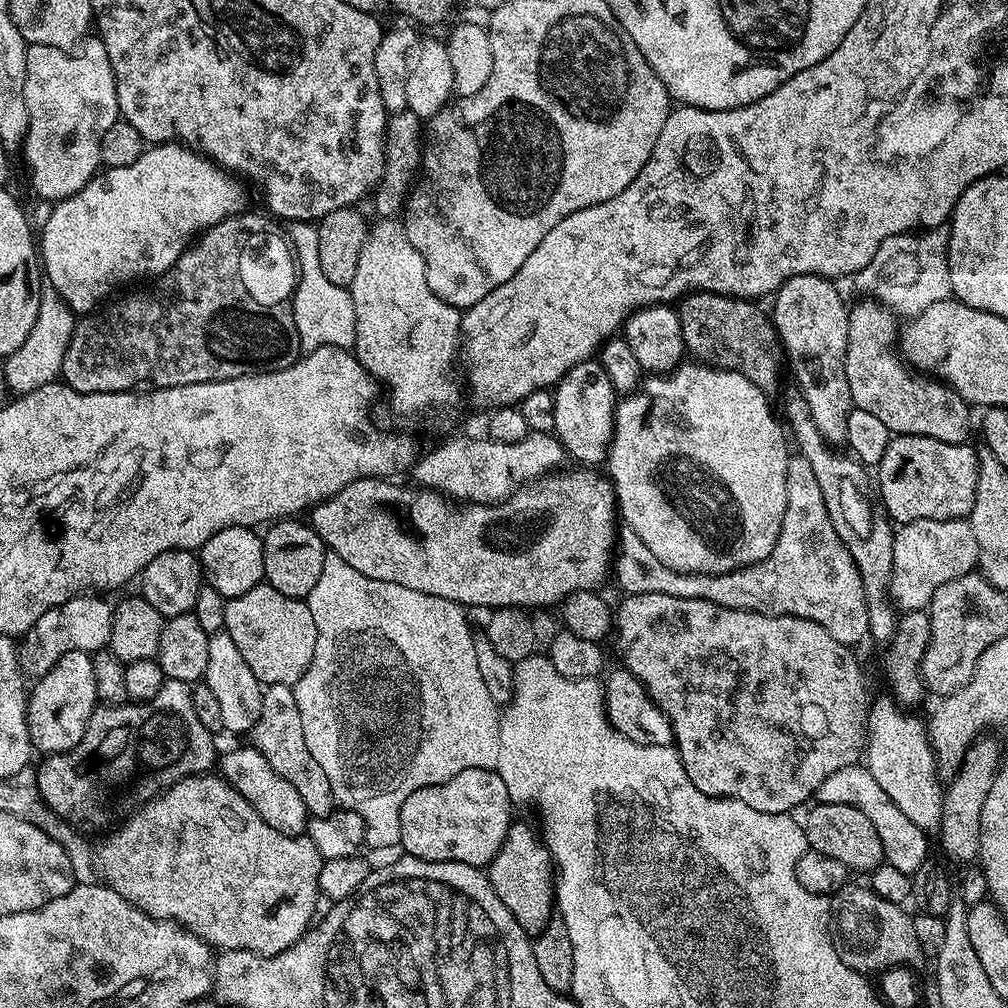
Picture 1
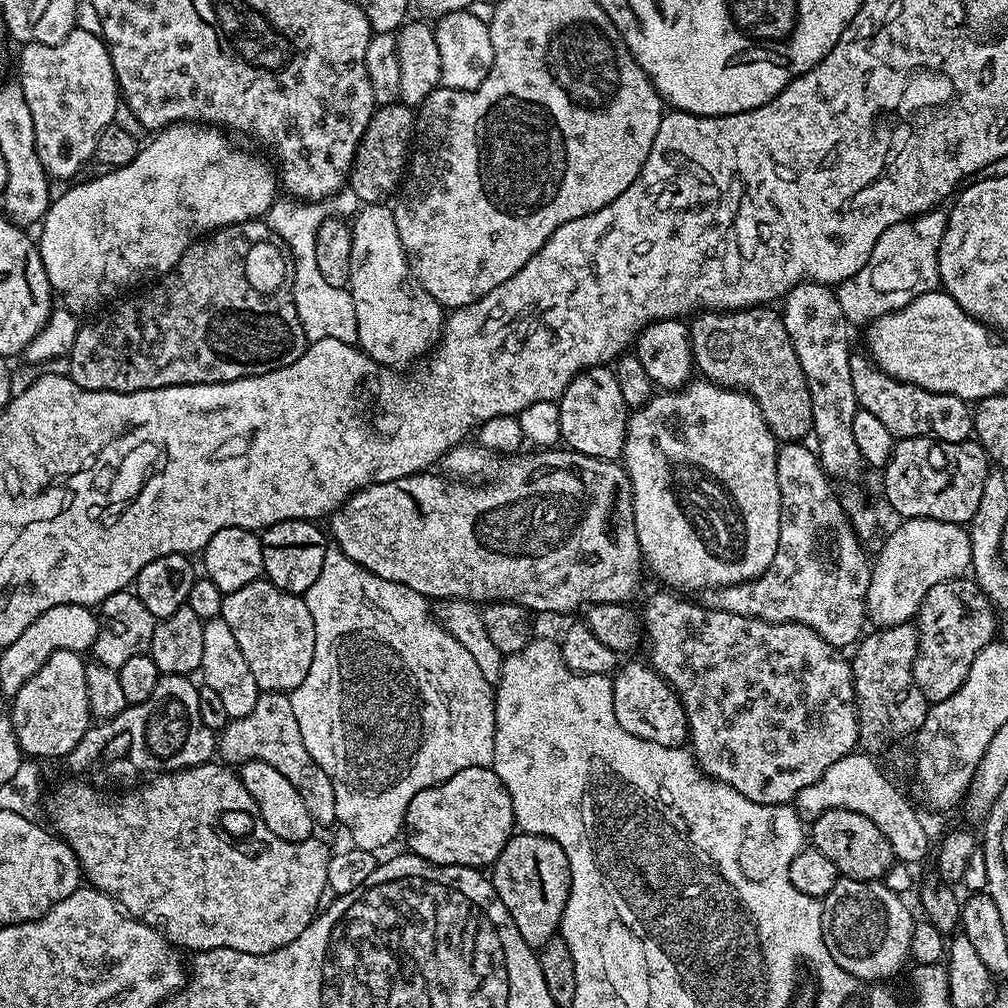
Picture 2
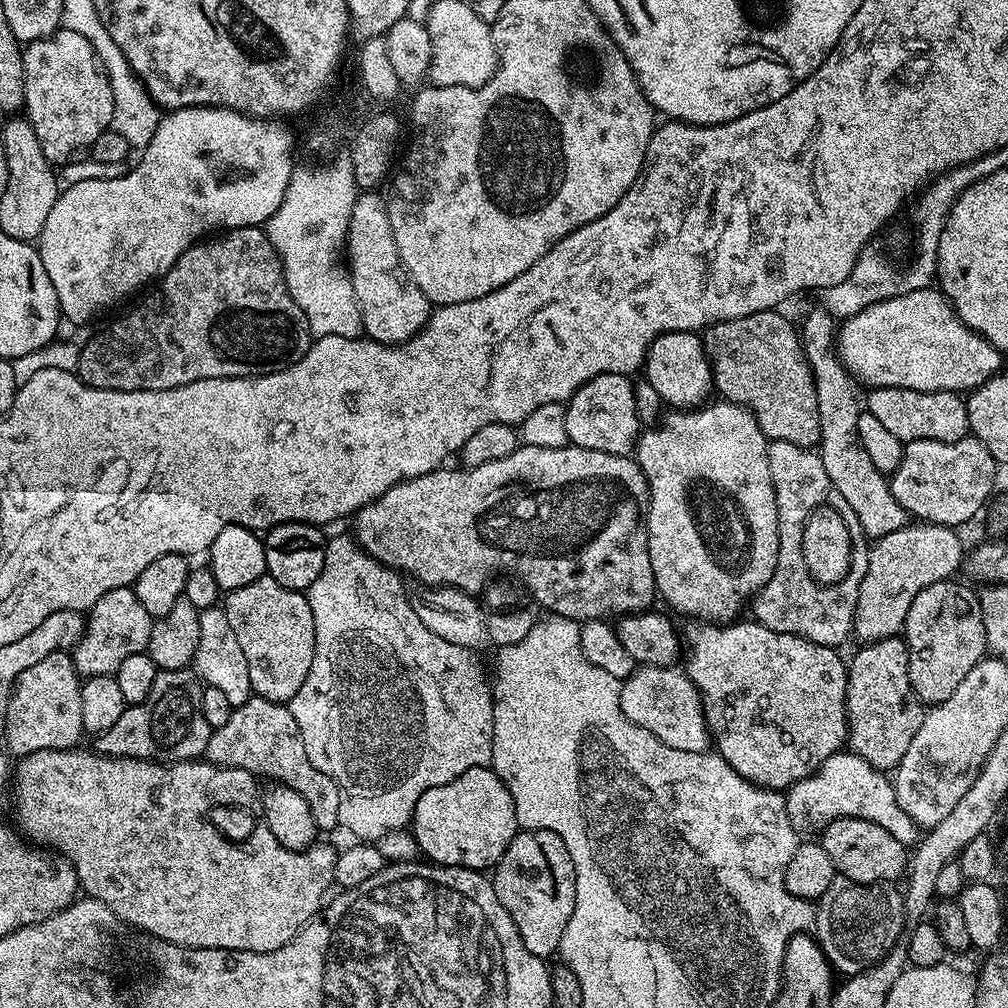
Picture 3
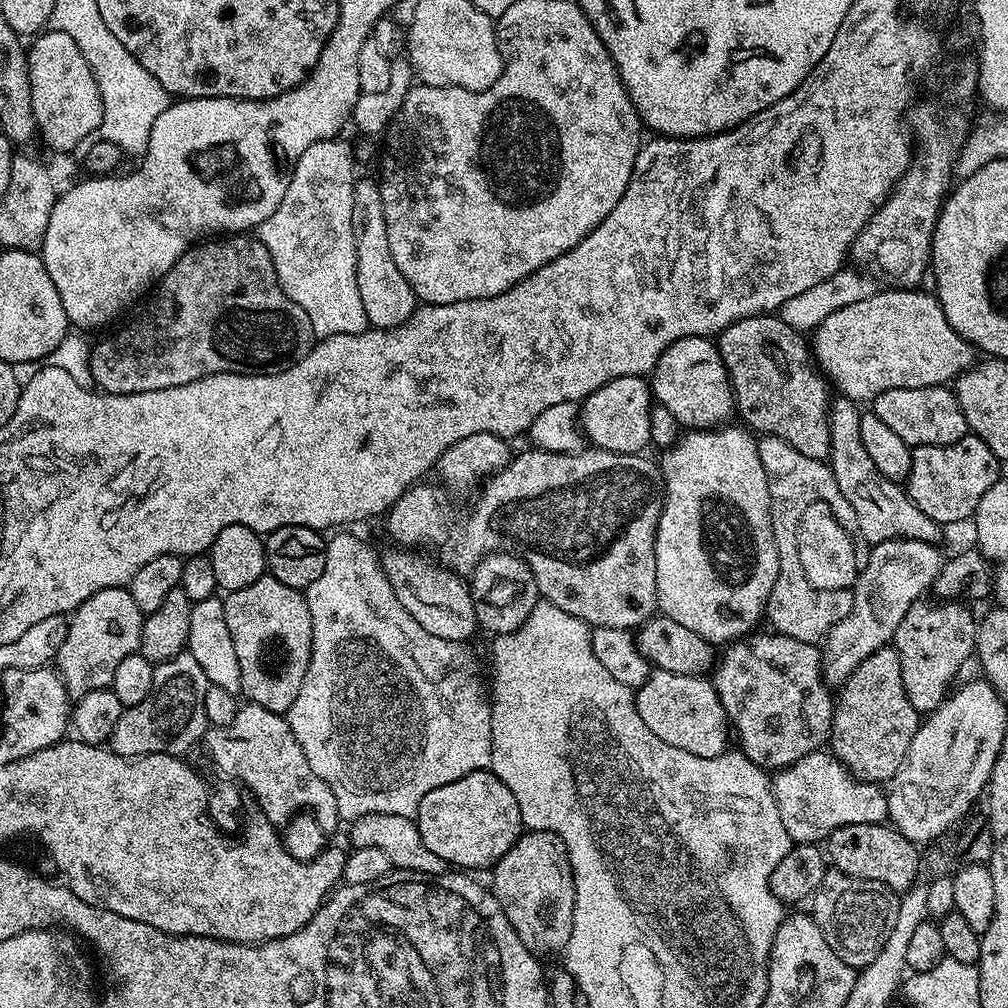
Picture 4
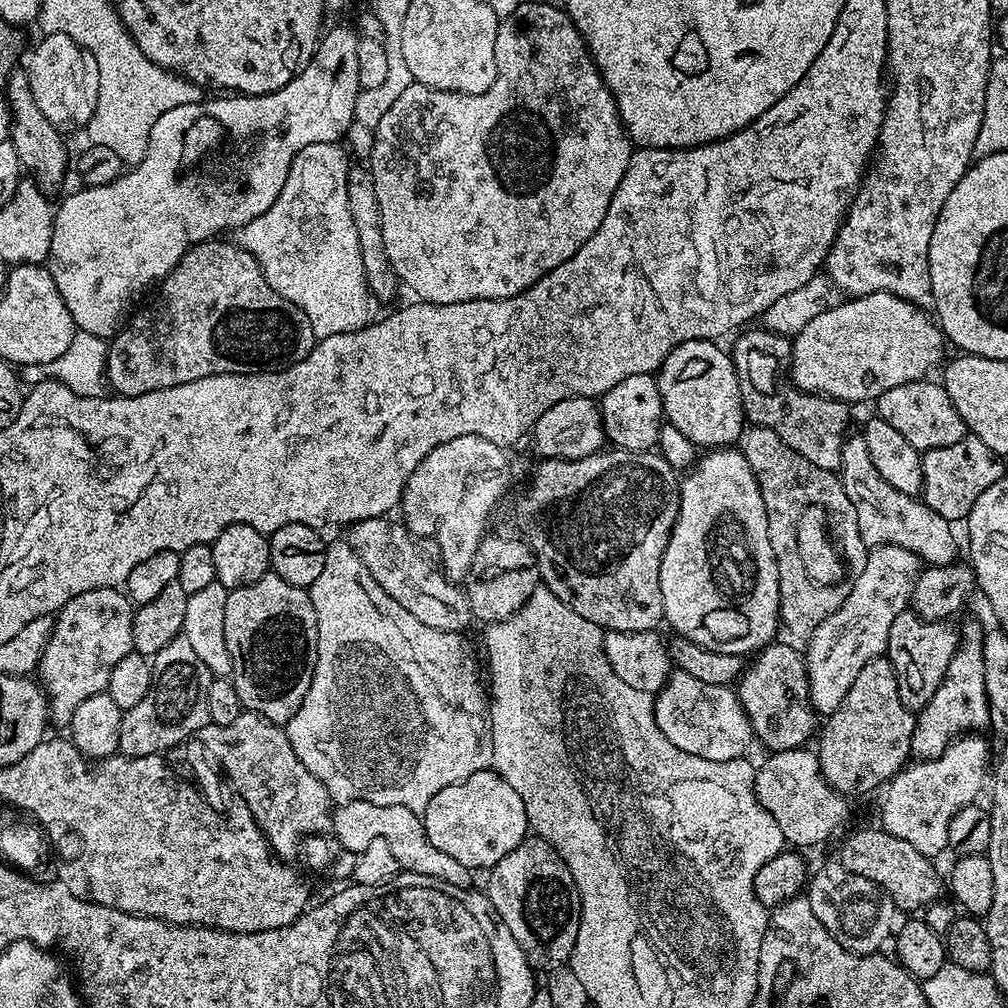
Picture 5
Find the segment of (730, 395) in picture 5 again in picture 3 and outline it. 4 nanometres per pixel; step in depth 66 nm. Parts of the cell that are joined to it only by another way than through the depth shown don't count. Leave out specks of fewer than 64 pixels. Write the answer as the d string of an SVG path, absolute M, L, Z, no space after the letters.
M667 332L659 336L644 359L642 376L657 390L657 397L676 410L703 405L714 392L712 367L704 352L704 341L694 332Z

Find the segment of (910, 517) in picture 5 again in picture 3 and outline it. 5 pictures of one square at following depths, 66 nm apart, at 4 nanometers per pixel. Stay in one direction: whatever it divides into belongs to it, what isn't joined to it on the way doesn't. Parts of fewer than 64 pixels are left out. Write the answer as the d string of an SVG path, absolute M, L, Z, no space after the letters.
M817 306L813 312L805 314L804 325L801 323L798 331L814 378L814 390L818 394L818 451L822 466L826 466L826 475L830 477L830 482L834 482L838 494L850 502L850 510L854 510L865 537L879 538L894 534L894 530L902 530L910 523L910 517L894 498L889 477L879 472L874 462L870 462L870 454L862 450L862 442L858 438L858 418L862 404L856 401L857 385L845 370L840 353L836 350L838 321L829 314L827 308Z

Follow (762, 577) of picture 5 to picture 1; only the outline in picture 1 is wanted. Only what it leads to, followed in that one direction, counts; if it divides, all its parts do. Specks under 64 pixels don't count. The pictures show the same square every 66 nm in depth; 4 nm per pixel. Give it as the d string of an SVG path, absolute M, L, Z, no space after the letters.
M681 362L681 363L679 363L679 364L677 364L677 365L675 365L675 368L674 368L674 370L672 370L672 371L669 371L669 372L668 372L668 373L667 373L667 374L652 374L652 375L649 375L649 376L648 376L648 377L647 377L647 379L648 379L648 381L647 381L647 379L645 379L645 380L644 380L644 381L643 381L643 383L641 383L641 384L640 384L640 385L639 385L639 387L637 387L637 388L636 388L636 389L635 389L635 390L633 390L633 391L630 391L630 392L628 392L628 393L627 393L627 395L625 395L625 396L624 396L624 397L623 397L623 399L621 399L621 400L620 400L620 401L619 401L619 403L617 403L617 406L616 406L616 417L615 417L615 418L614 418L614 422L613 422L613 423L612 423L612 442L611 442L611 444L609 444L609 446L608 446L608 455L607 455L607 457L606 457L606 475L607 475L607 477L608 477L608 479L609 479L609 480L611 480L611 481L612 481L612 489L614 489L614 491L616 491L616 506L617 506L617 509L618 509L618 516L619 516L619 519L620 519L620 520L621 520L621 521L623 521L623 523L624 523L624 520L625 520L625 522L626 522L626 523L628 523L628 524L625 524L625 525L626 525L626 528L627 528L627 531L630 531L630 532L632 532L632 533L633 533L633 534L635 534L635 536L637 536L637 537L638 537L638 538L639 538L639 540L641 540L641 542L643 542L643 543L644 543L644 545L645 545L645 546L646 546L646 550L650 550L650 554L654 554L654 558L658 558L658 562L662 562L662 563L663 563L663 564L665 564L665 565L666 565L666 566L670 566L670 567L671 567L671 568L673 568L673 569L674 569L674 570L678 570L678 571L679 571L679 572L714 572L714 573L718 573L718 572L733 572L733 571L734 571L734 570L735 570L735 568L747 568L747 567L748 567L748 565L750 565L750 564L757 564L757 562L758 562L758 561L760 561L760 560L765 560L765 559L766 559L766 558L767 558L767 557L768 557L768 556L770 556L770 555L771 555L771 554L772 554L772 550L773 550L773 548L774 548L774 542L775 542L775 541L776 541L776 539L777 539L777 538L778 538L778 534L779 534L779 533L780 533L780 527L781 527L781 526L782 526L782 518L783 518L783 517L784 517L784 515L785 515L785 514L786 514L786 506L787 506L787 505L788 505L788 503L787 503L787 502L786 502L786 470L787 470L787 469L788 469L788 462L789 462L789 459L790 459L790 451L789 451L789 452L788 452L788 448L787 448L787 446L786 446L786 445L784 445L784 436L785 436L785 440L786 440L786 432L785 432L785 429L784 429L784 428L783 428L783 427L782 427L782 424L781 424L781 421L780 421L780 420L779 420L779 419L778 419L778 416L777 416L777 420L778 420L778 421L776 421L776 416L775 416L775 414L774 414L774 413L772 413L772 408L771 408L771 406L770 406L770 405L768 405L768 400L767 400L767 398L766 398L766 397L764 397L764 396L767 396L767 395L766 395L766 392L765 392L765 389L763 389L763 388L760 388L760 387L758 387L758 386L757 386L757 384L755 384L755 383L754 383L754 382L750 382L750 381L749 381L749 380L747 380L747 379L746 379L746 378L745 378L745 377L744 377L744 375L743 375L743 374L742 374L742 373L740 373L740 372L728 372L728 371L726 371L726 370L725 370L725 369L724 369L724 368L713 368L713 367L712 367L712 365L711 365L711 364L706 364L706 363L703 363L703 362L691 362L691 363L692 363L692 364L688 364L688 363L689 363L689 362Z

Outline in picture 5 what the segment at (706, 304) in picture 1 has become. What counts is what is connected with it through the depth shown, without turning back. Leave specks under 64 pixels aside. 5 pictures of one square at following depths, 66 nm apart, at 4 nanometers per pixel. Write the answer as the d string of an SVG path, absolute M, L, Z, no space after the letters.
M763 326L756 327L748 330L753 332L740 334L745 336L737 335L736 349L730 352L736 361L737 372L742 374L747 419L753 425L775 430L788 446L814 462L814 466L822 466L822 470L839 469L842 449L840 435L847 430L852 420L852 412L848 409L851 407L842 400L804 392L789 382L792 340L787 336L779 336L777 332L770 332Z

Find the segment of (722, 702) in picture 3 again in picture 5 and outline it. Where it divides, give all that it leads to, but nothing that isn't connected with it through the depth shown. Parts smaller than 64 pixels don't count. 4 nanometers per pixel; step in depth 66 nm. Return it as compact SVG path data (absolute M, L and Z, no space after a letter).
M773 642L755 653L738 680L740 705L750 718L755 739L772 752L803 748L818 728L818 720L808 702L808 666L805 657L788 644Z

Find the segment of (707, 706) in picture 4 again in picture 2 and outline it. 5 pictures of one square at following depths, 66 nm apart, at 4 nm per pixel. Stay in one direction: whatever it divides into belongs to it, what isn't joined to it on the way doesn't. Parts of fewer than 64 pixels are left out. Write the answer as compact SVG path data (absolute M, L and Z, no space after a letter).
M647 663L628 664L612 676L614 718L622 730L667 748L681 747L688 740L688 719L676 692Z

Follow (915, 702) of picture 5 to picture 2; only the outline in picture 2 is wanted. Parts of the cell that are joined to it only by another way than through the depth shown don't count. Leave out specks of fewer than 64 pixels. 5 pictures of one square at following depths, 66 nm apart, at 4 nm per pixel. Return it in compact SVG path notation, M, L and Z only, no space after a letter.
M957 578L935 584L926 594L926 598L922 598L922 606L914 617L914 623L918 630L914 682L918 682L918 690L922 690L929 702L950 698L950 694L954 694L964 685L970 674L970 666L974 666L974 658L978 658L978 654L987 644L993 643L998 632L998 614L972 578Z

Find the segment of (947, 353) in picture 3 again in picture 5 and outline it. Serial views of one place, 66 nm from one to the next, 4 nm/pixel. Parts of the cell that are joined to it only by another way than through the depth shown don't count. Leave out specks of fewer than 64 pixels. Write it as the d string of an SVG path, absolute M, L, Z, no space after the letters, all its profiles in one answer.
M871 292L845 301L845 304L836 302L825 307L824 312L797 332L792 340L790 380L802 391L845 402L869 396L869 401L875 402L886 390L894 390L894 386L925 379L928 371L945 359L946 337L939 323L925 309L889 292Z

